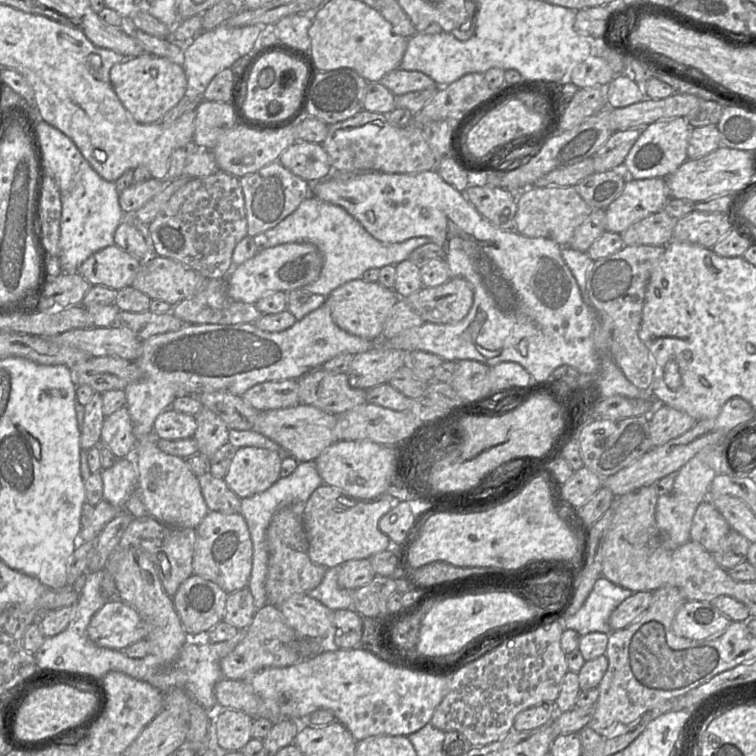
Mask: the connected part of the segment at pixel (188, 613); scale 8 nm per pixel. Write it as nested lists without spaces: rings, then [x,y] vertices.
[[[191,575],[173,596],[173,605],[186,633],[208,633],[224,619],[228,593],[216,583]]]

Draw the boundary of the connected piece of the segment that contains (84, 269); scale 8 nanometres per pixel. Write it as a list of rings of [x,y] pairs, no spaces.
[[[115,244],[85,260],[78,273],[91,285],[103,285],[114,290],[132,286],[142,262]]]

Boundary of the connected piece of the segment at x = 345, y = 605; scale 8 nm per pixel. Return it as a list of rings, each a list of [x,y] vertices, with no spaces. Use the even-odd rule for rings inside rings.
[[[339,566],[327,568],[321,583],[307,592],[307,595],[320,601],[332,611],[351,609],[355,590],[343,589],[338,585]]]

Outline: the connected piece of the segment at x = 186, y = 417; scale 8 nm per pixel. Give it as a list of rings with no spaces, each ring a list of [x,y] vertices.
[[[164,410],[154,422],[154,433],[158,439],[180,440],[192,438],[197,428],[195,416],[174,411]]]

